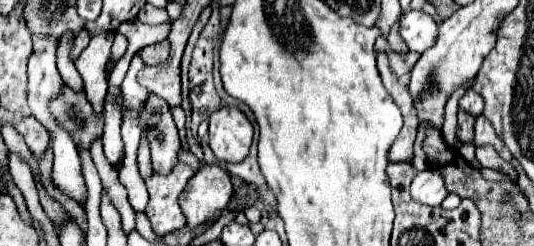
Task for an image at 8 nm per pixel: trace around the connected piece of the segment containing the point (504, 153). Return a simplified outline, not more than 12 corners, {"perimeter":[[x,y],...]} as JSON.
{"perimeter":[[485,115],[475,119],[475,145],[493,145],[501,159],[513,159]]}

